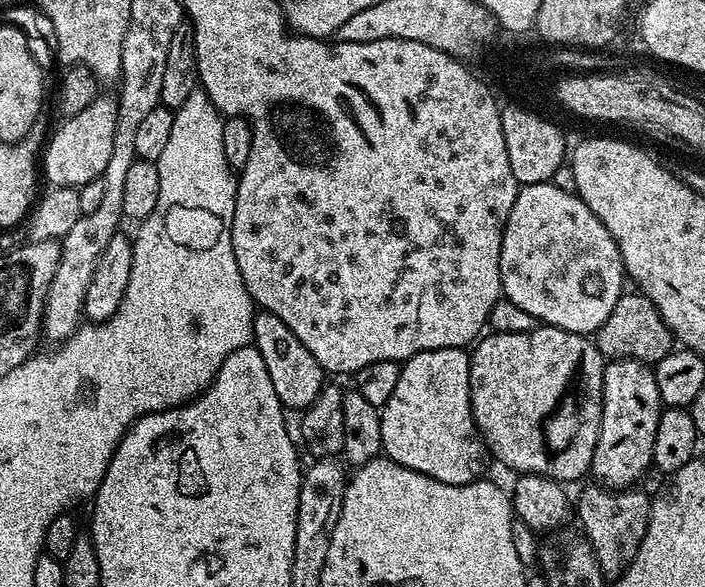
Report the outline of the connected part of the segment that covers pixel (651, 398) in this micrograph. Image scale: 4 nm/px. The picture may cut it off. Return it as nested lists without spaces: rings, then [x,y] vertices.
[[[614,360],[605,365],[602,368],[604,405],[590,472],[609,490],[628,490],[653,467],[654,434],[658,434],[662,411],[658,382],[655,371],[637,360]]]

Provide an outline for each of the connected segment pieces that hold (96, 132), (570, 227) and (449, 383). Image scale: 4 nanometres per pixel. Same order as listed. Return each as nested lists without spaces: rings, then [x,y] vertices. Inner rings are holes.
[[[100,94],[90,102],[90,106],[86,106],[86,110],[76,116],[67,117],[63,121],[64,125],[53,134],[52,141],[44,152],[43,179],[45,176],[49,180],[47,183],[57,188],[76,188],[92,180],[99,180],[106,170],[106,162],[109,161],[117,115],[117,101],[113,97],[111,100]]]
[[[551,182],[546,184],[525,184],[521,187],[519,194],[516,196],[514,206],[510,210],[510,218],[504,227],[502,254],[500,255],[500,287],[503,295],[510,302],[514,302],[514,306],[526,310],[527,314],[532,315],[536,322],[543,322],[553,328],[561,328],[567,332],[594,334],[600,329],[602,322],[606,322],[606,318],[610,318],[610,310],[614,310],[614,306],[622,294],[623,288],[620,287],[623,284],[626,284],[626,273],[624,271],[624,263],[620,261],[618,246],[614,242],[610,230],[606,230],[606,226],[602,226],[602,222],[596,217],[594,210],[590,210],[590,206],[586,206],[584,200],[581,200],[575,192],[559,189],[558,186]]]
[[[439,348],[419,352],[403,361],[398,386],[394,386],[394,394],[386,398],[380,409],[382,452],[387,459],[447,484],[469,484],[481,479],[486,449],[472,417],[468,357],[464,348]]]

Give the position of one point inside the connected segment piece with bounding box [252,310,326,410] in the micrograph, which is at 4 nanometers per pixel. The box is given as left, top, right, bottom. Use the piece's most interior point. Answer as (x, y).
(298, 378)

